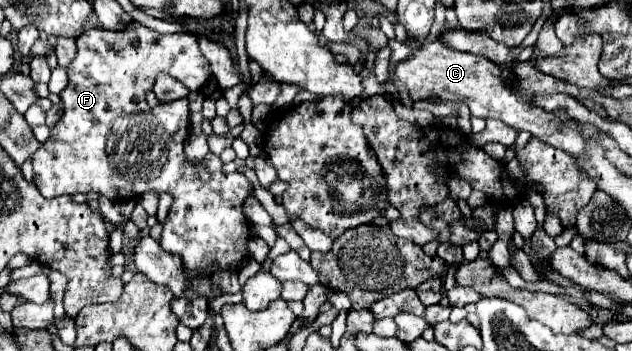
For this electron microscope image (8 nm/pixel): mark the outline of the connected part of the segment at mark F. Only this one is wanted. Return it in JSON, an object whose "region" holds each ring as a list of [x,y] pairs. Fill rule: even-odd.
{"region":[[[134,23],[124,33],[106,31],[106,29],[90,29],[76,39],[76,57],[68,67],[68,85],[60,93],[64,103],[64,113],[56,127],[52,129],[52,137],[38,147],[32,155],[34,161],[34,183],[46,199],[60,195],[76,195],[76,193],[102,193],[108,199],[132,199],[148,191],[170,193],[174,197],[170,205],[170,213],[164,221],[164,227],[170,225],[170,253],[180,255],[188,273],[198,273],[200,269],[210,273],[210,263],[218,261],[220,267],[238,269],[240,261],[248,255],[246,243],[250,239],[250,223],[242,213],[242,203],[250,193],[252,185],[242,173],[224,173],[222,161],[218,155],[208,153],[204,159],[188,161],[184,155],[184,139],[188,135],[190,107],[188,101],[168,103],[150,107],[146,103],[146,93],[152,90],[154,77],[158,73],[168,73],[180,83],[184,83],[190,91],[198,91],[208,81],[210,63],[198,49],[198,39],[190,33],[172,33],[160,35],[150,31],[138,23]],[[140,37],[138,47],[130,47],[130,39]],[[206,169],[210,179],[204,183],[200,179],[200,171]]]}

